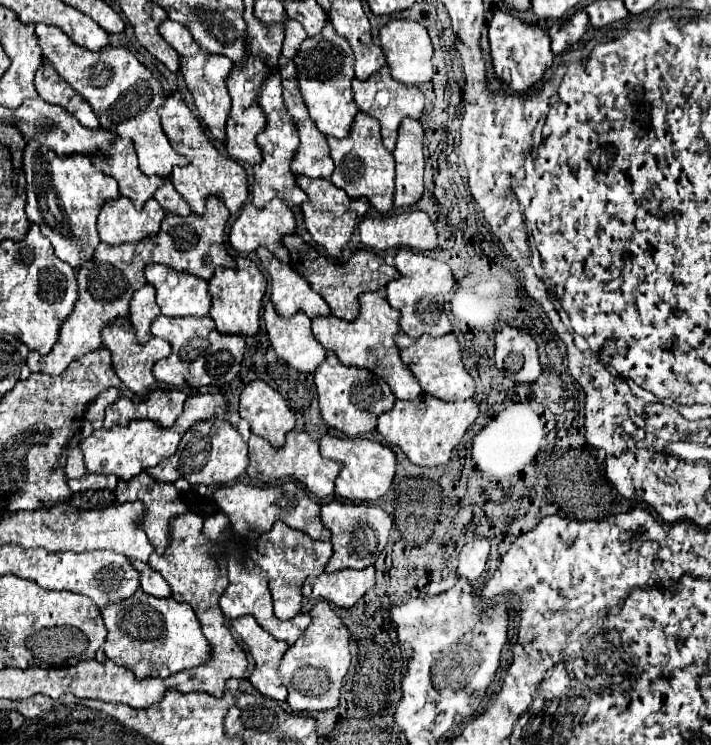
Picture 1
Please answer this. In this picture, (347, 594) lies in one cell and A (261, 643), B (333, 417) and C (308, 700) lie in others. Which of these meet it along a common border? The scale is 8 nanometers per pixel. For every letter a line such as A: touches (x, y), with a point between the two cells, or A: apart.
A: apart
B: apart
C: touches (329, 601)

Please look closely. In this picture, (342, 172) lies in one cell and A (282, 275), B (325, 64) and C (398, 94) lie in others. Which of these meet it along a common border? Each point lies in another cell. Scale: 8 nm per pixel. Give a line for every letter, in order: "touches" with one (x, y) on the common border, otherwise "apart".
A: apart
B: touches (348, 133)
C: touches (379, 129)

